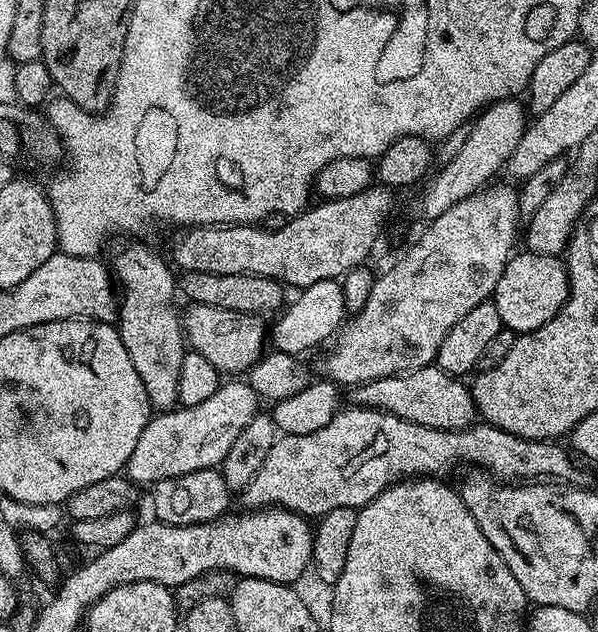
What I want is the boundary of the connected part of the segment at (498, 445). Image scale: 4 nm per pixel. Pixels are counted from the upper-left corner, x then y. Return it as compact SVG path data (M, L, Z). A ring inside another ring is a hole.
M343 408L327 426L312 431L311 434L279 436L272 451L268 451L268 459L264 459L264 467L260 467L256 479L252 479L250 486L244 490L244 497L250 504L247 506L281 507L301 513L307 519L317 519L328 511L336 511L336 507L359 510L380 496L388 486L396 485L403 479L445 478L445 473L452 472L465 461L471 461L474 464L471 466L485 471L502 483L534 483L539 479L570 483L575 480L575 458L571 450L565 444L562 446L562 443L524 439L485 423L465 429L433 429L405 421L391 413L384 413L381 409L349 408Z

